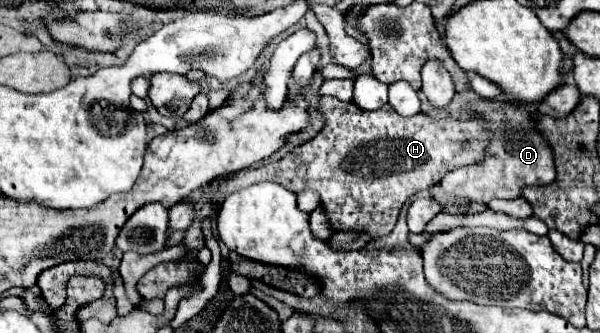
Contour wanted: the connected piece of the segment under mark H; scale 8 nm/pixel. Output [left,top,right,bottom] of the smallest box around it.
[137,96,489,300]

